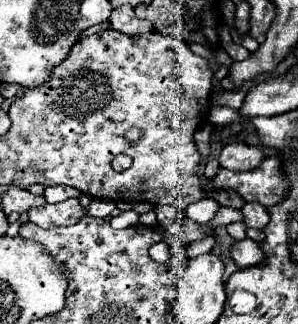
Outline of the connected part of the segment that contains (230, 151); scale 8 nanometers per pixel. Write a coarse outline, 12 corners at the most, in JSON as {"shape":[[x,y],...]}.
{"shape":[[246,143],[224,145],[220,167],[252,171],[264,161],[258,147]]}

